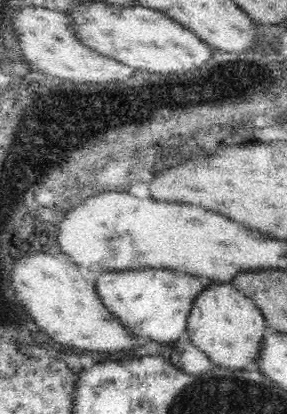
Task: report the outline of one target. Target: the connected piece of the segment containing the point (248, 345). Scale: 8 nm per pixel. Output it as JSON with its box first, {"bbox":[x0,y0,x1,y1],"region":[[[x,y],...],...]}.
{"bbox":[187,282,269,369],"region":[[[211,282],[197,298],[187,316],[189,340],[205,352],[215,366],[244,369],[255,362],[261,352],[263,336],[269,330],[259,307],[230,283]]]}

